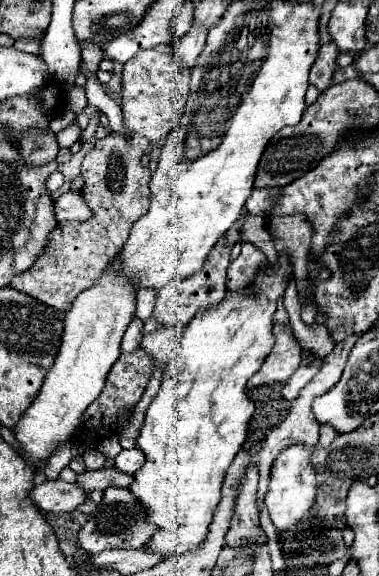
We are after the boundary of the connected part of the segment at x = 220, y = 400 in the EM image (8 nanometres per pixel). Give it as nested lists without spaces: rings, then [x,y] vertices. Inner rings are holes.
[[[280,252],[276,268],[268,264],[268,270],[258,272],[244,292],[228,290],[220,306],[200,310],[200,314],[196,314],[196,318],[192,318],[192,322],[186,326],[182,346],[178,348],[178,358],[168,364],[160,390],[146,410],[144,426],[138,436],[138,448],[146,454],[146,464],[134,474],[130,490],[148,510],[148,522],[156,524],[160,530],[152,536],[146,548],[162,552],[166,558],[180,556],[190,548],[196,548],[208,532],[214,510],[220,502],[224,474],[232,464],[232,458],[242,448],[248,422],[254,414],[254,400],[248,396],[246,384],[260,370],[264,358],[274,346],[272,316],[276,312],[276,302],[284,296],[292,274],[294,270],[288,252]]]

